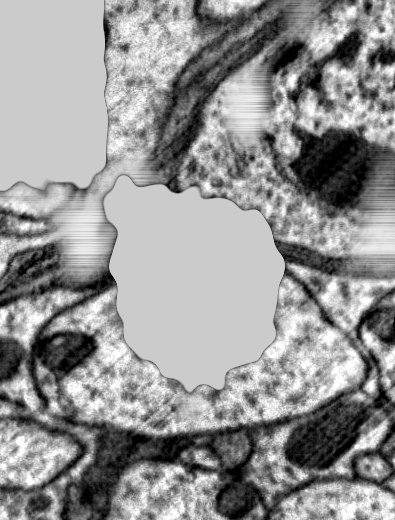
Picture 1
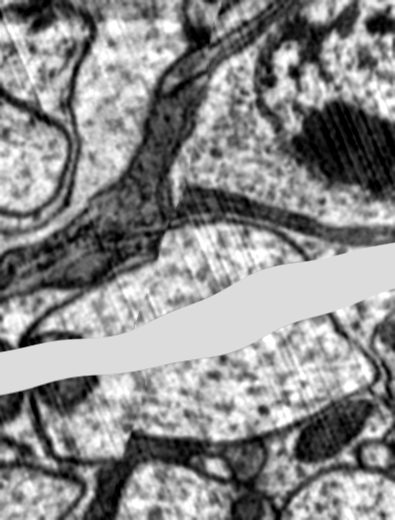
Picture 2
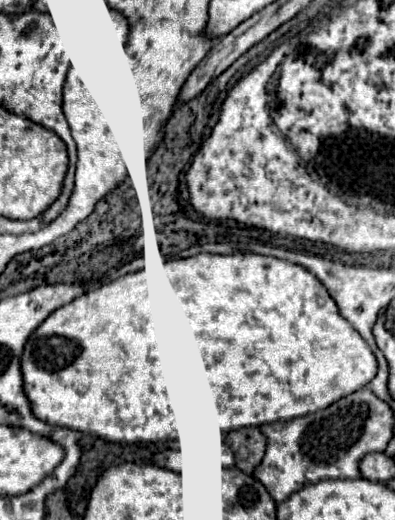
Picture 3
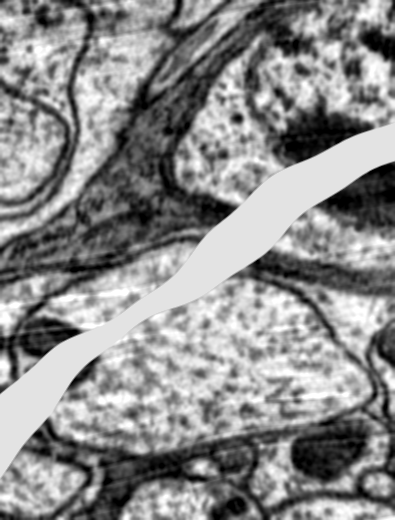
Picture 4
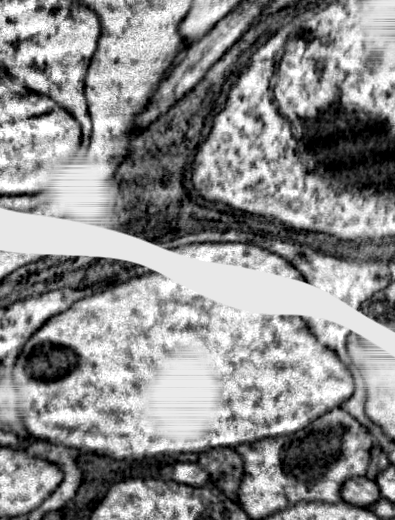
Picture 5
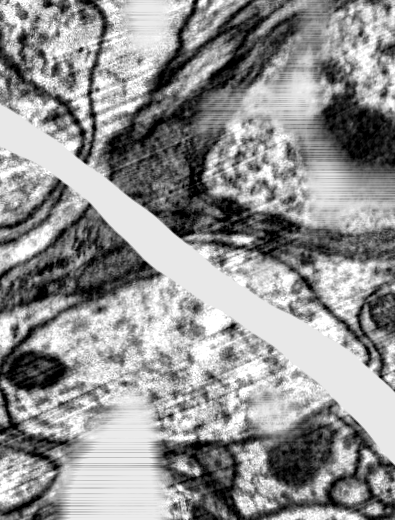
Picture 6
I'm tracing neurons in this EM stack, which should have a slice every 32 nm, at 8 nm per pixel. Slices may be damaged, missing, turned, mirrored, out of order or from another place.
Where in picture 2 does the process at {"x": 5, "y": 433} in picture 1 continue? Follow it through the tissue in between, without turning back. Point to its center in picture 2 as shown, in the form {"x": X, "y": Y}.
{"x": 21, "y": 502}

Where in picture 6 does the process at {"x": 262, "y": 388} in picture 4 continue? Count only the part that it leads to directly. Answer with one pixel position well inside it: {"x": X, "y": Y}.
{"x": 183, "y": 360}

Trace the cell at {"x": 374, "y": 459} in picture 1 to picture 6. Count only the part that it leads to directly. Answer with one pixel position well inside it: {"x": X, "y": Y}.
{"x": 351, "y": 493}

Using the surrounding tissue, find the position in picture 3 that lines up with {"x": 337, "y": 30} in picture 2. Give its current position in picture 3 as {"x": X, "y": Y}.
{"x": 351, "y": 57}

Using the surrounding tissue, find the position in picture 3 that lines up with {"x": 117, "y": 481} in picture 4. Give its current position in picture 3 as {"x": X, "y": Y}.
{"x": 87, "y": 463}

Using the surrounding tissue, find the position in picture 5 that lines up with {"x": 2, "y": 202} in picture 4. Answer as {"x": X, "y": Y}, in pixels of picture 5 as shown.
{"x": 20, "y": 195}

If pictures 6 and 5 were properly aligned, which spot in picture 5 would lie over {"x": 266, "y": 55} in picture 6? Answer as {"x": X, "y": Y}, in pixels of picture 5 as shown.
{"x": 260, "y": 48}

